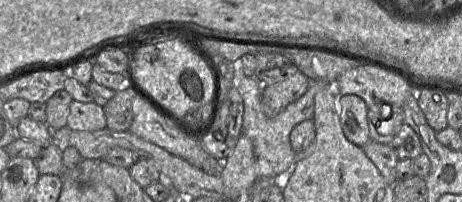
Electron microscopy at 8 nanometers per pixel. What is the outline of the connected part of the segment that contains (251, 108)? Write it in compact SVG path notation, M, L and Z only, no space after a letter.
M241 58L233 62L234 86L240 92L244 102L244 117L242 134L246 135L253 144L258 179L274 179L283 173L289 173L295 166L295 152L291 147L290 133L300 122L312 119L314 115L314 97L321 86L327 82L309 80L307 91L296 101L290 103L283 111L273 118L268 118L261 107L263 84L255 77L248 77L242 69Z

